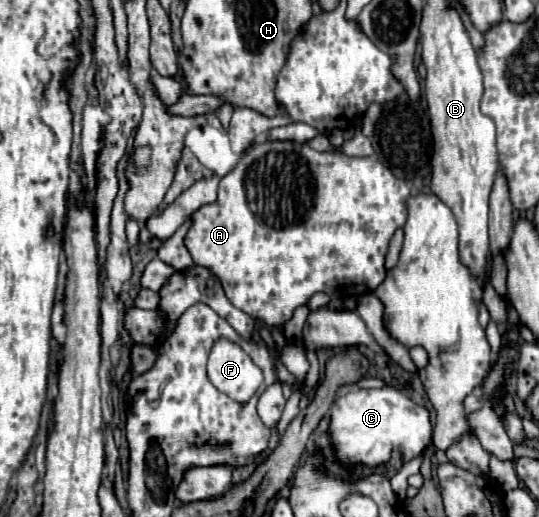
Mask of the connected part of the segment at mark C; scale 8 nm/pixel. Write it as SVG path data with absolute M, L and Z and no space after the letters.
M394 388L350 390L336 398L336 408L332 410L330 438L336 446L338 458L348 466L378 466L388 462L392 448L398 448L404 460L414 460L432 444L432 434L434 424L430 420L430 412Z

